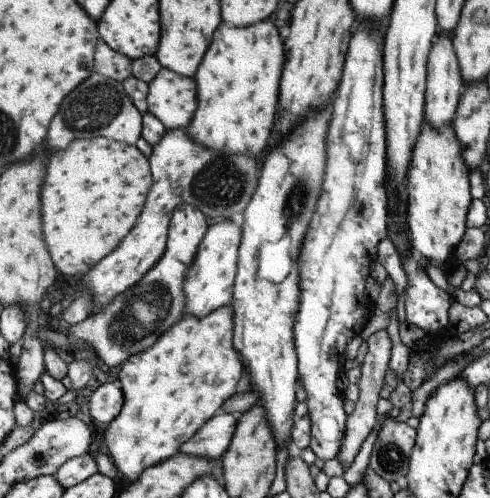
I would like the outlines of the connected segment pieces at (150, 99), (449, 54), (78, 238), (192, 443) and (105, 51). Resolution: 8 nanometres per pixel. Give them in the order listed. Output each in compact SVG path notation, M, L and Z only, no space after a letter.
M160 67L148 82L146 110L155 116L166 130L183 129L188 126L197 106L196 84L193 78L176 75L169 69Z
M437 35L430 44L426 62L426 85L424 90L424 118L432 127L440 129L443 125L451 125L459 96L464 89L451 36Z
M92 136L53 152L39 198L42 239L56 270L84 275L106 257L133 228L151 183L148 158L135 145Z
M229 414L211 417L178 448L183 454L219 460L231 440L236 419Z
M99 41L96 44L93 59L95 73L121 83L131 76L130 64L131 60L110 49L105 43Z

